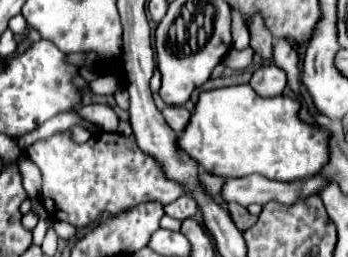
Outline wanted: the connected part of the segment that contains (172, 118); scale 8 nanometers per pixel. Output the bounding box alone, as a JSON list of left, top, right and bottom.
[162,105,190,133]

